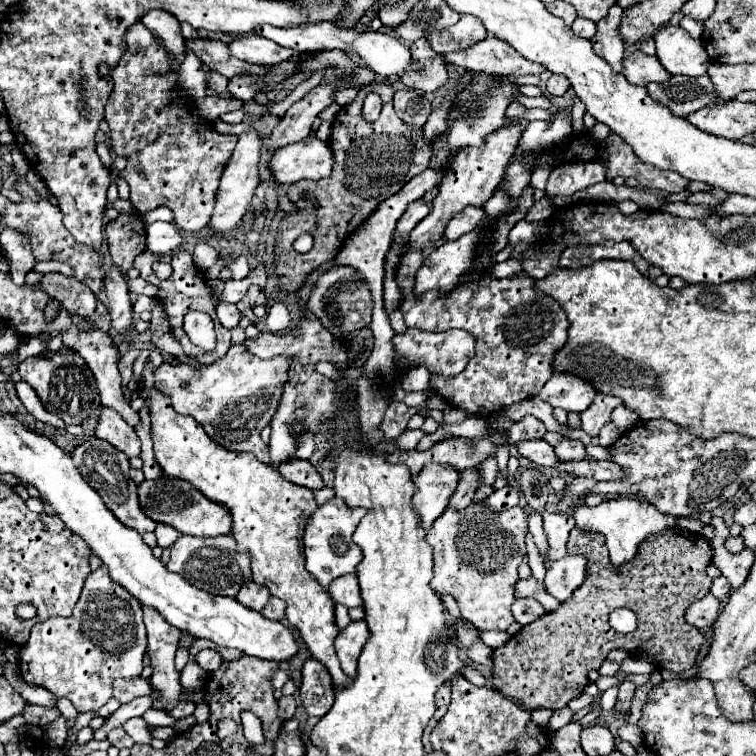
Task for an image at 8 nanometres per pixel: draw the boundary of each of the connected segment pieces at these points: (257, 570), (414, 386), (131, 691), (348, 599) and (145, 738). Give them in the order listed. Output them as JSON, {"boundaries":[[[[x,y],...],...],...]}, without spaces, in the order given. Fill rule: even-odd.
{"boundaries":[[[[139,380],[139,396],[143,400],[147,400],[147,408],[149,408],[149,416],[151,416],[153,452],[155,452],[155,460],[161,466],[161,470],[167,476],[191,482],[201,494],[205,494],[213,502],[219,502],[221,506],[225,506],[231,512],[231,520],[233,520],[231,534],[235,536],[235,540],[239,544],[239,550],[247,552],[251,556],[253,582],[257,582],[261,586],[267,586],[267,590],[273,596],[283,598],[287,602],[287,620],[301,632],[301,638],[305,640],[305,644],[307,644],[309,652],[313,654],[313,658],[327,666],[335,686],[349,686],[353,680],[341,670],[339,658],[337,658],[335,648],[333,648],[333,640],[339,634],[339,628],[335,624],[335,614],[333,614],[335,604],[329,598],[329,594],[319,586],[319,582],[305,570],[305,554],[303,554],[301,532],[303,532],[305,522],[307,522],[307,510],[317,508],[313,492],[309,488],[287,482],[273,466],[259,462],[253,454],[231,452],[231,450],[219,446],[217,442],[213,442],[205,434],[205,430],[201,428],[201,424],[195,418],[177,414],[171,406],[171,400],[165,394],[161,394],[157,388],[147,388],[143,384],[143,380]]],[[[417,366],[411,368],[403,378],[401,378],[401,386],[407,392],[415,392],[415,390],[427,390],[429,388],[429,370],[425,366]]],[[[119,678],[115,682],[115,698],[121,704],[131,702],[137,696],[145,696],[151,692],[151,682],[145,678]]],[[[345,574],[341,578],[337,578],[331,584],[331,598],[337,604],[343,604],[347,608],[355,608],[355,606],[363,606],[361,602],[361,592],[359,592],[359,584],[357,584],[357,576],[355,574]]],[[[129,718],[125,724],[123,724],[123,730],[135,740],[135,742],[141,742],[141,744],[151,744],[151,734],[147,730],[147,722],[143,718]]]]}

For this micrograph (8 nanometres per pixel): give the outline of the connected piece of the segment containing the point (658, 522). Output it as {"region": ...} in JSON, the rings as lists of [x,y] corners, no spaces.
{"region":[[[611,498],[611,500],[601,502],[595,508],[589,508],[587,504],[579,504],[579,506],[575,506],[573,516],[575,516],[579,528],[605,534],[611,562],[615,566],[633,560],[633,556],[637,554],[639,542],[645,540],[649,534],[657,534],[661,530],[675,528],[675,524],[677,524],[675,516],[661,514],[653,504],[647,500],[637,500],[637,498]]]}

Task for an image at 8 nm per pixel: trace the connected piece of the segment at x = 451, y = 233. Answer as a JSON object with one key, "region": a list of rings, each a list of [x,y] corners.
{"region":[[[467,206],[463,212],[459,212],[455,218],[451,218],[451,222],[447,224],[445,240],[457,240],[457,238],[461,238],[463,234],[471,232],[477,226],[477,222],[481,222],[483,218],[485,218],[485,212],[481,208]]]}

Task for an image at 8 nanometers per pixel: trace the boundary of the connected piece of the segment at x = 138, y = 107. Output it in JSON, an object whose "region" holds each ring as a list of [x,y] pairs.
{"region":[[[137,22],[127,30],[127,52],[119,60],[117,68],[113,70],[113,92],[107,102],[107,122],[109,122],[109,142],[117,156],[127,158],[127,168],[121,172],[121,178],[127,180],[131,188],[129,202],[139,212],[153,210],[157,206],[167,206],[175,214],[175,226],[181,230],[201,230],[207,226],[207,218],[213,214],[215,206],[215,190],[219,186],[219,178],[233,154],[237,144],[237,136],[223,136],[219,134],[211,122],[199,118],[195,104],[191,102],[173,102],[171,90],[177,88],[177,74],[179,62],[183,62],[185,54],[179,58],[171,58],[163,44],[141,24]]]}

